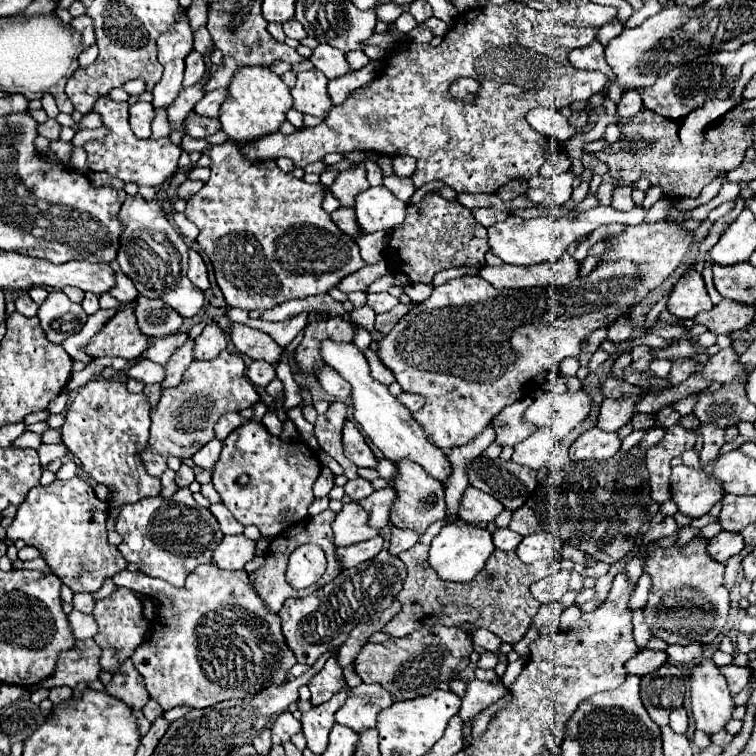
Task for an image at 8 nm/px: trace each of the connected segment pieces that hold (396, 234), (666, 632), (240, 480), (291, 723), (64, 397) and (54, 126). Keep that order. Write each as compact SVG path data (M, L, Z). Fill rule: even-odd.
M429 192L417 204L407 206L407 216L399 228L393 228L393 238L385 250L389 270L395 274L407 274L411 282L431 284L433 276L447 268L485 266L485 254L489 252L487 228L483 228L459 202L445 200L437 192Z
M695 538L685 548L671 546L671 548L661 550L655 544L647 546L649 560L645 564L645 572L651 576L653 588L649 592L649 600L647 600L647 606L643 608L643 614L645 614L645 620L647 620L653 636L665 640L667 644L681 644L681 646L701 644L701 646L707 646L721 634L721 630L727 622L729 592L723 586L723 566L717 564L713 558L709 558L705 546L707 546L705 538Z
M249 420L223 440L221 456L213 466L213 486L237 522L255 524L269 538L307 518L319 472L321 464L305 444L285 444L261 422Z
M285 710L285 712L275 720L271 732L273 732L273 736L271 736L273 744L283 744L283 742L291 740L291 736L295 736L295 734L301 732L301 722L299 722L289 710Z
M63 390L63 392L55 398L55 402L51 402L51 404L49 404L49 412L51 412L51 414L63 412L63 410L67 408L67 404L69 404L69 398L71 398L69 390Z
M48 119L43 124L37 126L37 132L48 138L49 140L59 140L59 132L61 132L61 124L56 119Z

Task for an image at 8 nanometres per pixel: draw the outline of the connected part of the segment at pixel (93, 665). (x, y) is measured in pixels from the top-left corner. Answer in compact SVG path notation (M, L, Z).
M93 640L75 642L75 646L69 652L59 654L55 674L43 680L41 686L53 688L53 686L65 684L69 688L77 688L79 682L89 684L99 678L99 672L101 672L99 658L101 658L101 648L97 648Z

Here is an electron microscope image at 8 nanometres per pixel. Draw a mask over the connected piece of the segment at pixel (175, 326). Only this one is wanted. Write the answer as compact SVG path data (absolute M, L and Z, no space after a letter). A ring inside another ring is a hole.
M143 296L137 298L135 314L141 332L149 338L163 338L167 334L175 334L185 320L173 308L167 308L163 300L149 300Z

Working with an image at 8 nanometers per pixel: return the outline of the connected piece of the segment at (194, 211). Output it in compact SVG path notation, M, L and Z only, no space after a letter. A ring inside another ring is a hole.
M233 142L215 144L203 154L211 158L211 178L187 200L185 216L199 228L197 242L209 256L217 284L229 306L241 310L267 310L287 300L327 294L345 276L365 266L357 242L343 234L321 208L325 196L323 184L307 184L293 174L285 174L273 160L253 162L243 156Z

